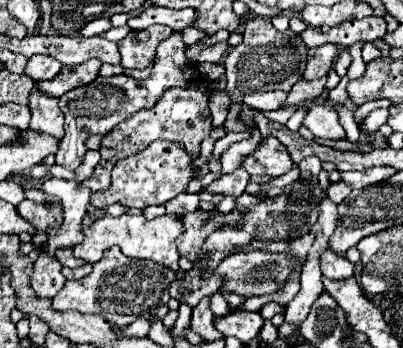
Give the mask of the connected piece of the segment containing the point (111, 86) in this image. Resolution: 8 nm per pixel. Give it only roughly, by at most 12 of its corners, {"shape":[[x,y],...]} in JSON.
{"shape":[[180,33],[148,79],[98,77],[60,97],[56,163],[74,171],[90,135],[106,135],[172,87],[188,87]]}

